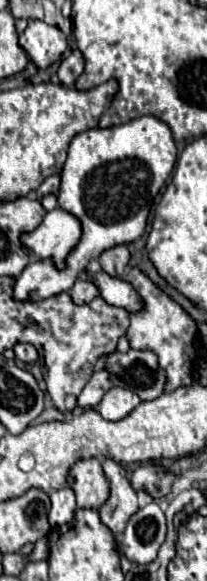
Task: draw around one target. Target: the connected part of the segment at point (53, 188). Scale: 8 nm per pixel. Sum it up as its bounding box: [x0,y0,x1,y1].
[38,175,60,195]

